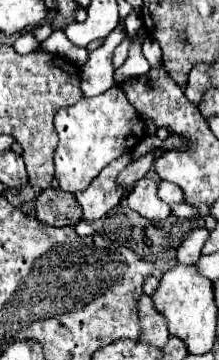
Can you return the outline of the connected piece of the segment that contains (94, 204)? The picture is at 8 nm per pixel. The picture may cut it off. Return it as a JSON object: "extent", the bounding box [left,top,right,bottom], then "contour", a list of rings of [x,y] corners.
{"extent":[77,150,131,220],"contour":[[[131,150],[113,160],[91,184],[85,192],[77,192],[77,202],[83,208],[83,220],[95,220],[113,210],[125,196],[127,190],[119,184],[119,170],[131,162]]]}

